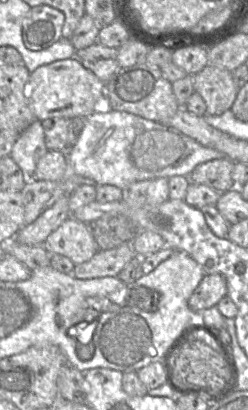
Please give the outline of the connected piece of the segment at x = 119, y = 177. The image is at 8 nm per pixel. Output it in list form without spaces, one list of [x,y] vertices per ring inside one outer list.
[[[108,109],[86,117],[85,125],[75,143],[65,152],[71,169],[96,186],[114,185],[127,188],[134,182],[172,176],[187,176],[201,163],[226,157],[222,152],[204,146],[180,130],[128,112]]]

